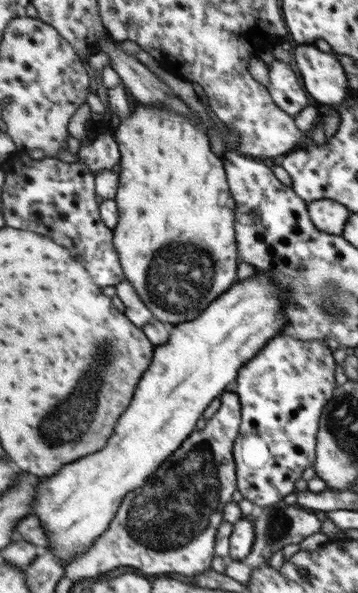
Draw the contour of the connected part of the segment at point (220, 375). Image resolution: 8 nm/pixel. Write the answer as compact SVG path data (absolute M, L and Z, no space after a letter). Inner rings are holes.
M257 271L251 279L235 283L235 287L231 287L231 291L223 295L223 299L215 299L215 303L211 303L207 311L203 311L203 315L199 314L191 321L168 326L167 341L163 345L155 346L154 359L148 366L147 375L143 375L139 391L134 391L135 403L131 403L131 407L126 407L127 415L119 419L119 427L114 427L115 435L110 435L101 450L76 459L62 466L55 475L38 481L34 487L30 513L38 519L41 528L45 530L49 542L47 550L55 554L55 558L61 560L61 564L67 565L73 556L87 550L93 541L107 530L123 496L132 489L145 485L145 480L153 475L162 461L170 457L186 441L199 415L205 411L211 399L217 397L219 391L223 391L227 383L235 379L235 375L238 375L237 369L241 369L243 363L249 362L287 323L282 313L286 295L279 295L275 281L265 279L261 275L270 273Z

